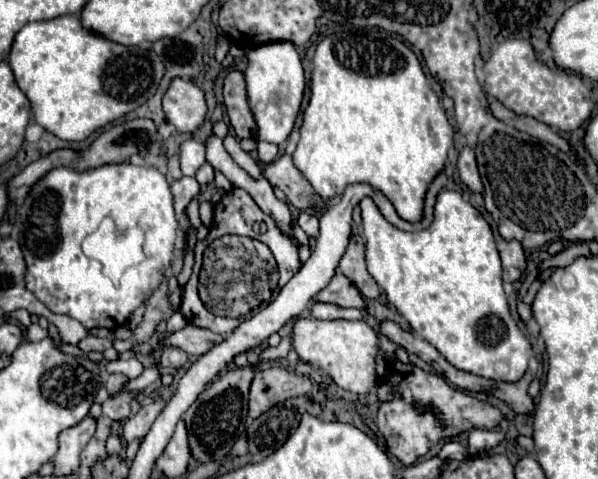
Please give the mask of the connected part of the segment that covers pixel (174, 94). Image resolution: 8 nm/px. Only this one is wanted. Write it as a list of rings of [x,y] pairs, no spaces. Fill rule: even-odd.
[[[186,79],[170,83],[164,95],[164,115],[180,133],[194,133],[206,117],[206,99],[202,89]]]

